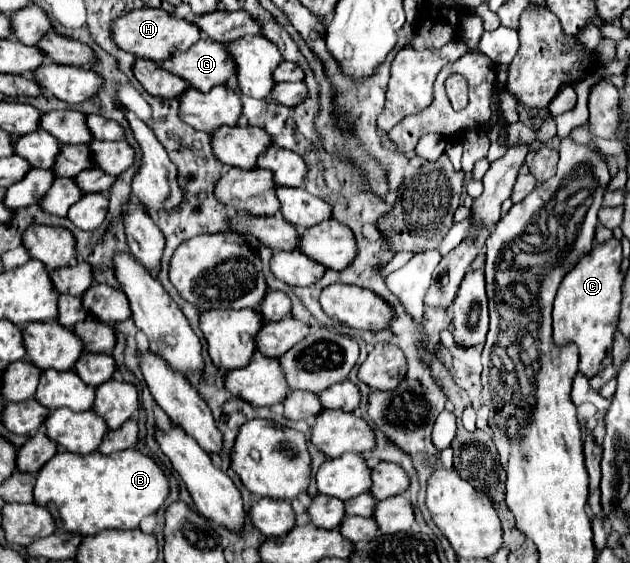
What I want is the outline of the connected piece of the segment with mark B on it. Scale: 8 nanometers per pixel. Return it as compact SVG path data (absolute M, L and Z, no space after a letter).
M125 449L109 457L99 451L89 455L57 451L37 473L33 503L53 509L65 531L95 535L105 529L137 529L143 517L153 515L163 505L167 493L169 483L163 471L137 449Z

